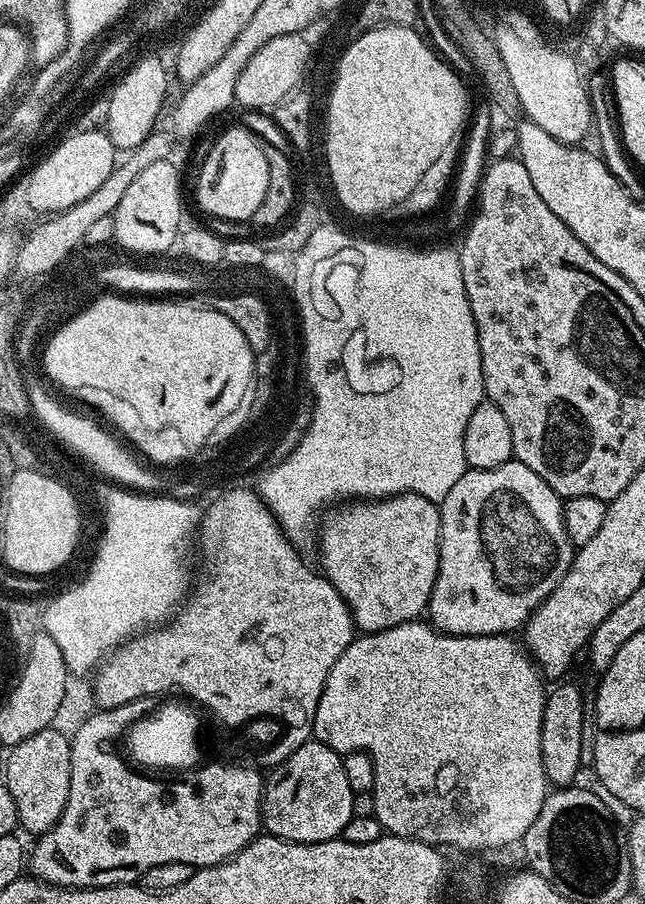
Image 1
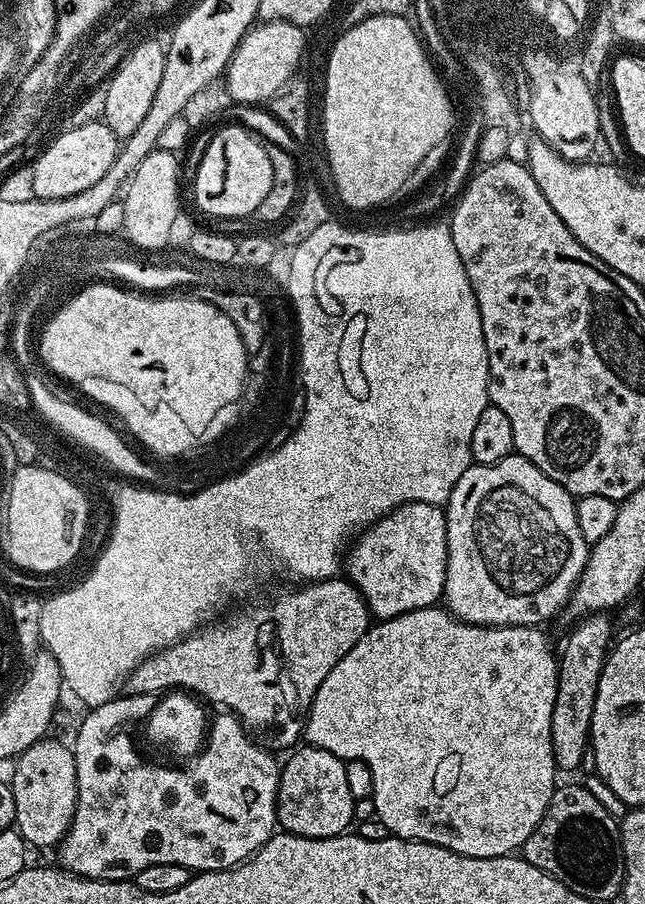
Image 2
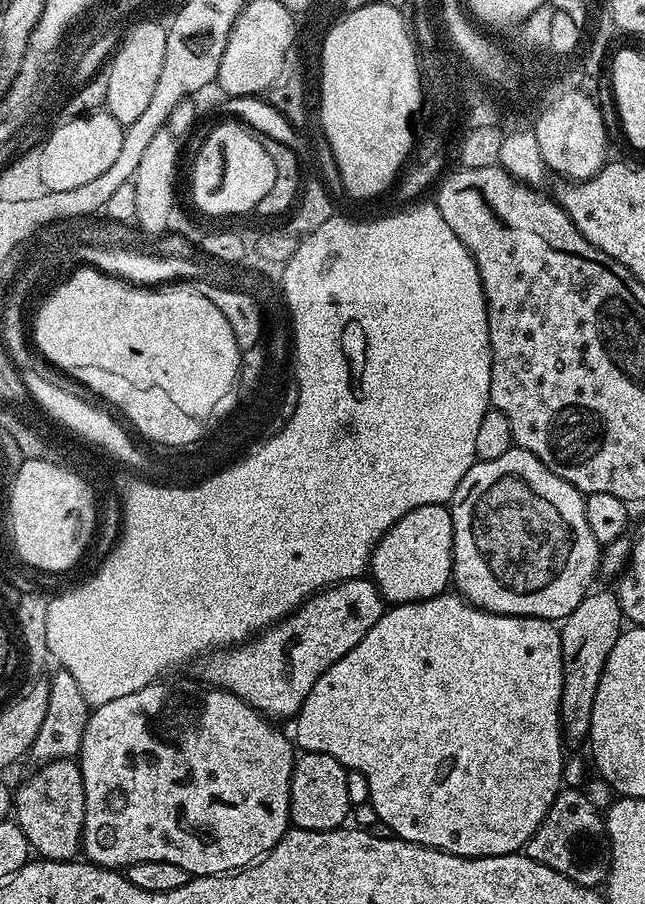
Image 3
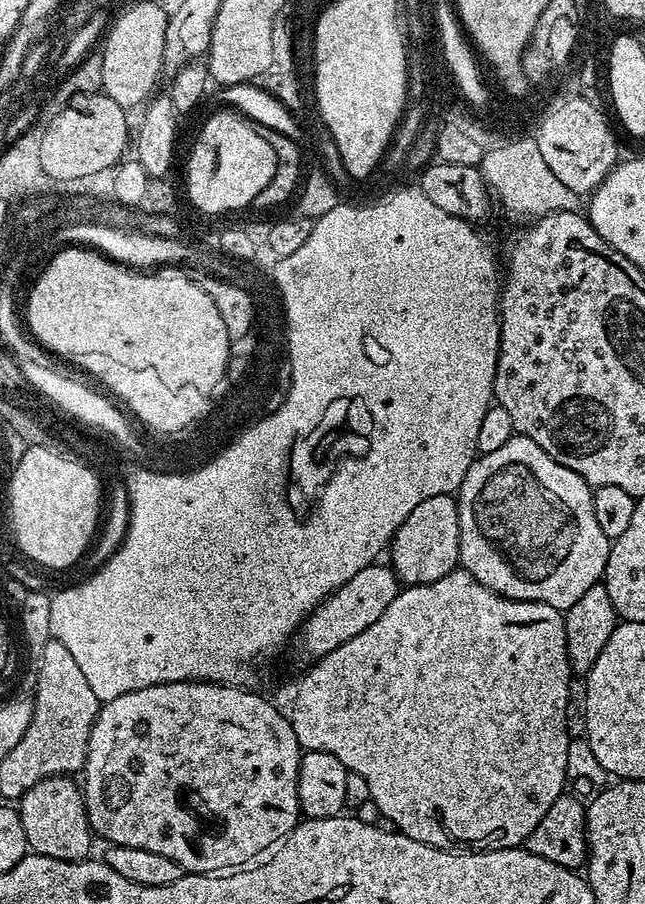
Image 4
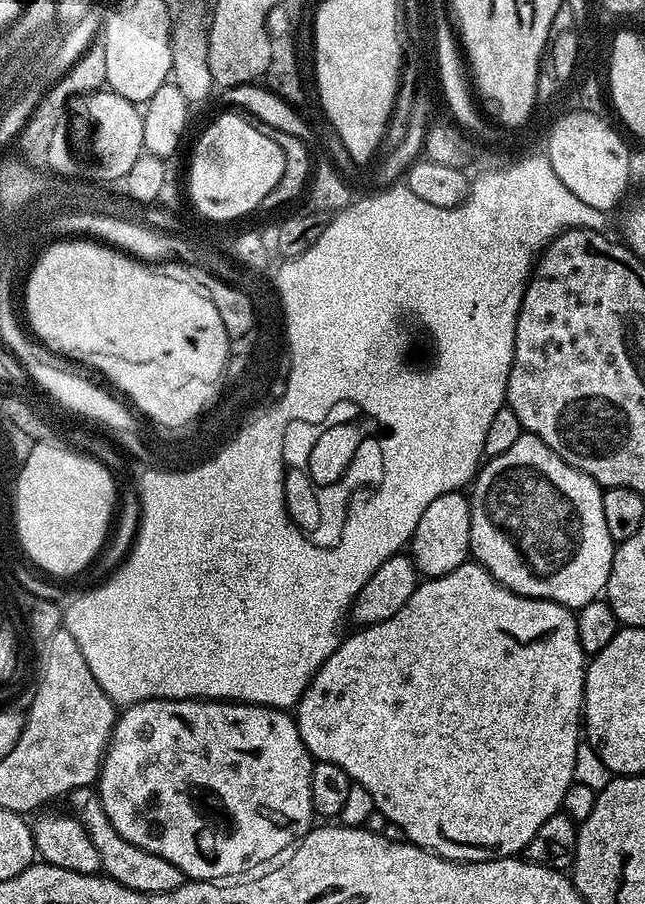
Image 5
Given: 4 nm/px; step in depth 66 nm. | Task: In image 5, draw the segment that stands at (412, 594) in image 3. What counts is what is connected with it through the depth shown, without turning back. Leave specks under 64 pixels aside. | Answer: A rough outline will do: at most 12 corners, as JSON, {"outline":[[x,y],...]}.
{"outline":[[463,491],[426,506],[410,541],[421,577],[469,559],[470,506]]}

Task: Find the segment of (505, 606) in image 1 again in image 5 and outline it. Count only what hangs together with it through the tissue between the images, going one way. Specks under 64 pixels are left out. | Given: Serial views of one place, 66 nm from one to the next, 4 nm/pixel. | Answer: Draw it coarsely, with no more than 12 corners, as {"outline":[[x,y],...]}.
{"outline":[[533,432],[477,471],[471,559],[573,610],[608,587],[604,493]]}

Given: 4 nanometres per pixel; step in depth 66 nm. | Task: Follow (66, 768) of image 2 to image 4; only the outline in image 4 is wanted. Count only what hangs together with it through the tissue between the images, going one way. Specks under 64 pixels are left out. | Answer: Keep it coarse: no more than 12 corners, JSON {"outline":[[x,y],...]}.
{"outline":[[52,776],[18,802],[37,856],[79,864],[93,855],[84,793]]}

